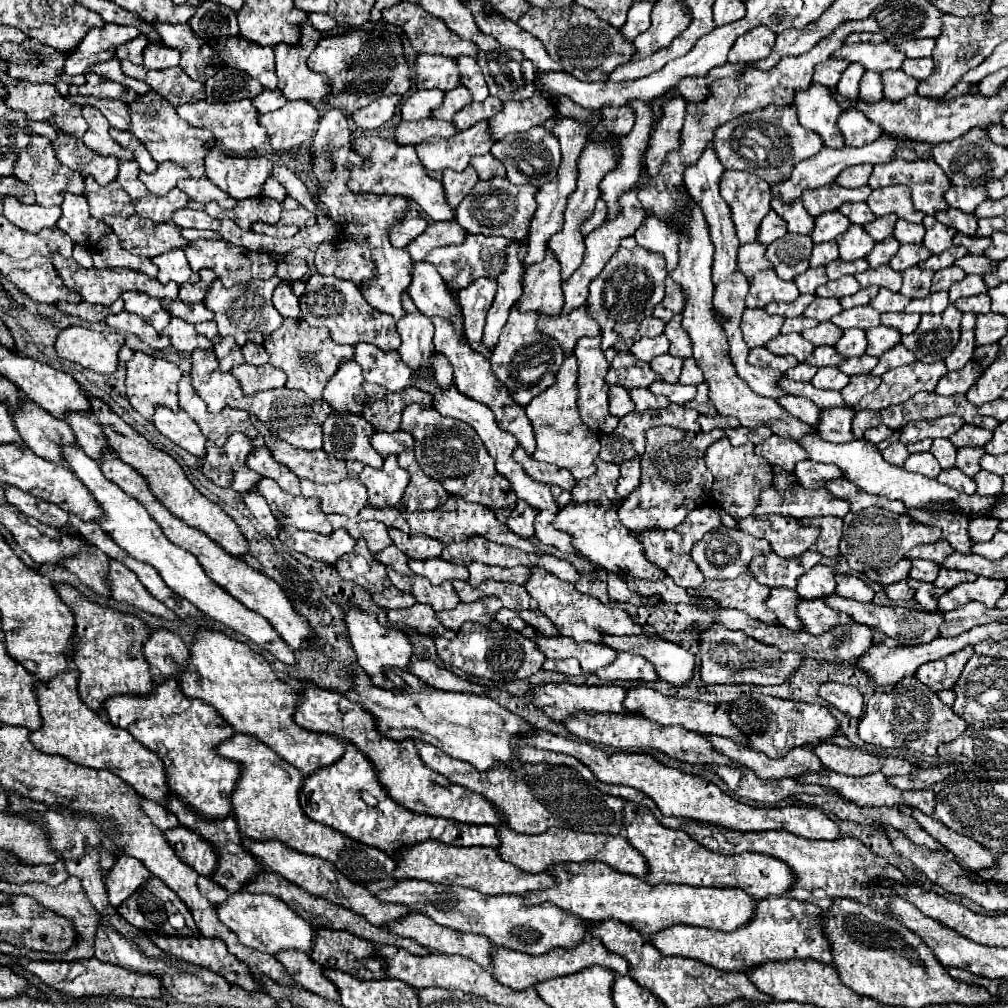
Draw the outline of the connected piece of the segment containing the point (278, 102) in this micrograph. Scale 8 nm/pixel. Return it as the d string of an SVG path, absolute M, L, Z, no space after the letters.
M262 90L252 100L252 104L258 108L260 114L266 114L266 112L274 112L274 110L282 108L282 104L286 104L286 98L282 96L280 90Z

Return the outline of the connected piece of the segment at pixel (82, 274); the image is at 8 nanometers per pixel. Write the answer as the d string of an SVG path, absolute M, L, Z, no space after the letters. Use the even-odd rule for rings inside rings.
M58 254L52 256L52 262L54 266L58 268L58 274L60 278L64 280L64 284L76 292L82 294L82 298L90 304L104 304L104 306L110 306L114 304L122 292L128 292L128 290L136 290L136 292L144 292L148 296L154 296L154 298L172 298L176 300L178 298L178 286L176 284L160 284L158 280L150 280L148 276L142 276L142 272L126 272L126 270L98 270L98 268L82 268L80 264L76 264L72 258L62 258Z

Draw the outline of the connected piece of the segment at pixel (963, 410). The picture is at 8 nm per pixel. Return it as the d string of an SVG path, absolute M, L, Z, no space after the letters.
M918 392L914 398L880 412L882 422L892 428L900 430L900 426L906 426L912 420L936 420L940 416L956 414L966 420L966 424L984 426L984 416L978 414L978 406L970 404L964 394L954 396L938 396L936 392Z

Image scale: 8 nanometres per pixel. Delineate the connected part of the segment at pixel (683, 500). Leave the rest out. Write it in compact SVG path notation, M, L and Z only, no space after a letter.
M656 426L650 428L650 432L646 432L646 452L640 458L640 468L642 468L642 484L638 490L634 490L630 494L630 498L626 498L620 508L618 508L618 518L620 522L628 528L652 528L658 526L662 530L670 530L676 528L688 512L692 512L694 508L706 504L710 500L710 492L712 492L712 472L706 468L704 462L704 454L706 448L710 444L714 444L716 440L724 438L724 430L712 430L712 432L686 432L686 430L678 430L678 428L670 428L670 426Z

